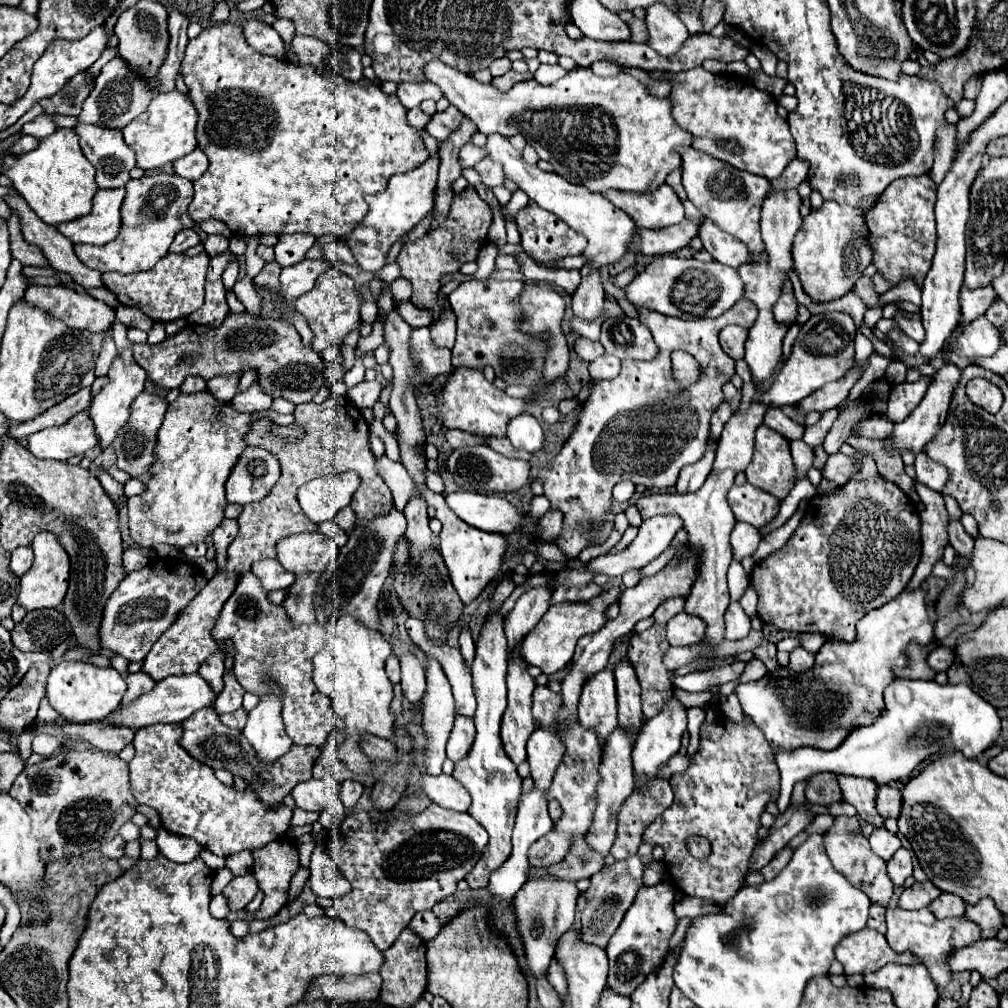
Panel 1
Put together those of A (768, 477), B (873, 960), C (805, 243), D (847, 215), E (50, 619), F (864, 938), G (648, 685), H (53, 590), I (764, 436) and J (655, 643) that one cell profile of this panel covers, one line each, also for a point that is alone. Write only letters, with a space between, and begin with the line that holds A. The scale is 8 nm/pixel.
A I
B F
C D
E
G J
H

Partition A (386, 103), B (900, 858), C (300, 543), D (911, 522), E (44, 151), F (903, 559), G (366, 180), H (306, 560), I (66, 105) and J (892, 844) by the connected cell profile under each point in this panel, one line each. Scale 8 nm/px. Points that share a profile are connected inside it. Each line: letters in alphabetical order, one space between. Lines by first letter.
A G
B
C H
D F
E
I
J

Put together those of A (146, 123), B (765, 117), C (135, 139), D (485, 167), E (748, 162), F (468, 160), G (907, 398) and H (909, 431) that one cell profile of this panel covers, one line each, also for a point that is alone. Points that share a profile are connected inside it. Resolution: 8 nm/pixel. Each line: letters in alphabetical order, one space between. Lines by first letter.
A C
B E
D
F
G
H

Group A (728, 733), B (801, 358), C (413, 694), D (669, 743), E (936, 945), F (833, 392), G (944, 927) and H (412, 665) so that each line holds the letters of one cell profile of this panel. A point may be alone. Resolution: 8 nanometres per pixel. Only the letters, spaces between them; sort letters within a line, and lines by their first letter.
A
B
C H
D
E G
F

